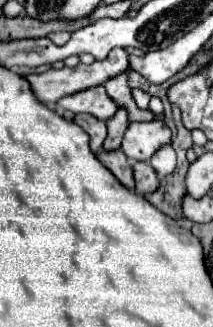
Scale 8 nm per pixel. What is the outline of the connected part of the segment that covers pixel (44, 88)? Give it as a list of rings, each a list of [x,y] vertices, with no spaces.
[[[114,48],[106,60],[100,60],[100,62],[96,60],[96,62],[90,64],[90,66],[86,66],[86,64],[78,64],[78,66],[74,66],[73,68],[64,66],[64,68],[60,68],[60,70],[50,68],[48,72],[32,74],[32,76],[26,76],[26,78],[28,78],[28,82],[30,82],[30,86],[32,86],[32,92],[36,94],[36,98],[38,98],[40,102],[52,106],[52,104],[56,104],[60,98],[64,98],[64,96],[68,96],[68,94],[76,94],[76,92],[86,90],[86,88],[100,86],[100,84],[108,82],[110,78],[128,72],[128,68],[130,68],[130,62],[128,62],[128,54],[126,54],[126,50],[124,50],[124,48]]]

